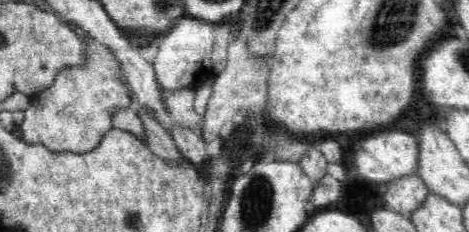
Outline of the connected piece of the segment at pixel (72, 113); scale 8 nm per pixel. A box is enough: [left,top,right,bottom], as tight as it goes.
[17,36,134,153]

